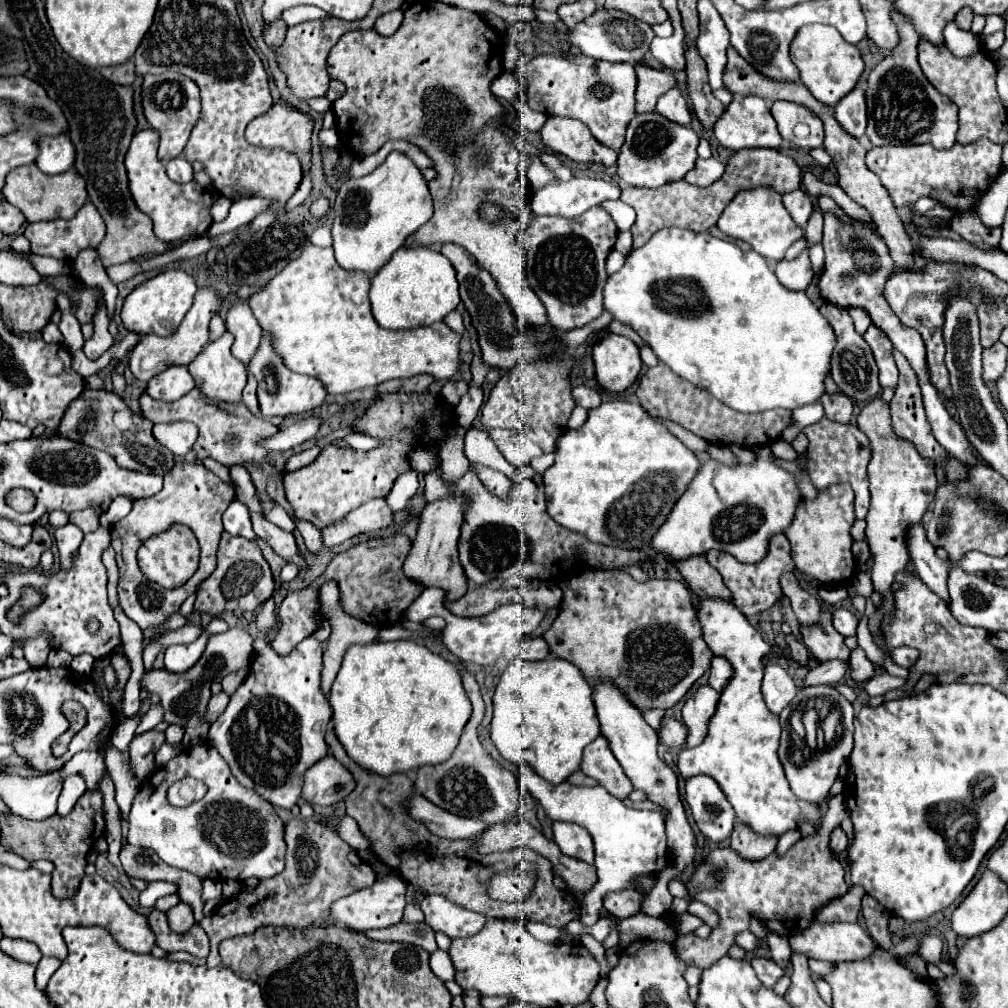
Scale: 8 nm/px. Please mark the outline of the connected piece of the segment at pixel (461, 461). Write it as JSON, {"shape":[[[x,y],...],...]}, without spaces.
{"shape":[[[464,428],[450,436],[440,444],[440,462],[442,462],[442,478],[444,482],[456,482],[468,470],[468,458],[464,454]]]}

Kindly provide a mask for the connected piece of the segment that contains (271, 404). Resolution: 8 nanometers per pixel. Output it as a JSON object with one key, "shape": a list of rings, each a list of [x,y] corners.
{"shape":[[[262,336],[262,344],[260,344],[256,356],[252,358],[252,362],[248,364],[248,370],[258,380],[258,404],[260,404],[260,412],[262,412],[264,418],[270,418],[270,416],[282,416],[282,418],[300,416],[304,412],[310,412],[310,410],[318,408],[326,398],[324,386],[318,380],[312,380],[310,376],[300,376],[300,374],[284,368],[282,360],[276,356],[276,352],[272,352],[268,336]]]}

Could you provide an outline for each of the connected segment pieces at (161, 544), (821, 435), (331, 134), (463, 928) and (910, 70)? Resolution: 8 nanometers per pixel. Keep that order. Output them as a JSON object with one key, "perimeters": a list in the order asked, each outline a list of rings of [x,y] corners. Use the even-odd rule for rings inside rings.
{"perimeters":[[[[172,524],[172,528],[168,528],[162,534],[150,536],[140,546],[138,564],[140,564],[140,570],[144,572],[144,576],[148,576],[148,580],[158,582],[164,588],[178,588],[194,574],[194,570],[198,566],[198,554],[200,554],[200,546],[198,546],[194,532],[184,524]]],[[[822,418],[820,422],[808,426],[808,440],[810,440],[808,476],[810,476],[812,484],[818,490],[826,490],[834,484],[848,482],[856,494],[856,500],[854,500],[856,518],[866,518],[868,506],[870,506],[868,476],[866,476],[866,466],[870,460],[868,438],[854,424],[836,424],[828,418]]],[[[335,127],[330,129],[322,128],[322,131],[319,133],[319,139],[321,144],[325,148],[333,148],[339,144],[339,134],[338,129]]],[[[428,894],[426,900],[422,900],[422,910],[426,914],[426,922],[434,924],[432,928],[448,938],[474,936],[488,920],[486,914],[464,910],[440,894]]],[[[900,20],[900,44],[892,50],[890,56],[886,56],[870,74],[868,78],[868,90],[866,90],[866,104],[868,104],[868,130],[866,136],[870,138],[872,146],[888,146],[888,144],[924,144],[930,142],[934,148],[952,148],[952,142],[956,142],[956,130],[958,130],[958,108],[952,108],[952,102],[948,96],[940,94],[922,74],[916,54],[918,44],[916,32]]]]}

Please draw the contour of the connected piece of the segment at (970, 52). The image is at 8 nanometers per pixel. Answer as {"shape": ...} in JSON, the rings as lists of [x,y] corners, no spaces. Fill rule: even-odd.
{"shape":[[[950,22],[948,24],[948,28],[944,28],[946,32],[946,46],[948,46],[948,50],[954,54],[954,56],[958,56],[958,58],[970,58],[970,56],[974,56],[976,54],[976,50],[980,50],[982,46],[980,46],[980,40],[972,34],[972,32],[962,32],[962,30],[958,30],[956,28],[956,24],[954,22]]]}

